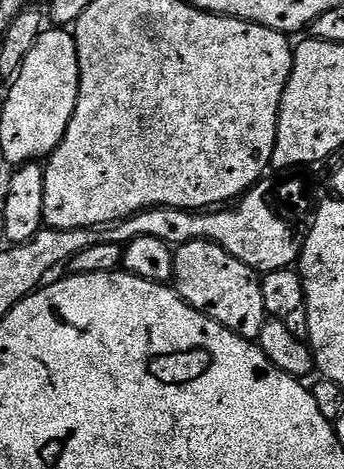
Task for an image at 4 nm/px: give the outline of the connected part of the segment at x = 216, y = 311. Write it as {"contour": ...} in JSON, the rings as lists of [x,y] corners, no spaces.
{"contour":[[[193,239],[175,250],[172,286],[188,305],[240,337],[254,341],[264,329],[268,316],[259,272],[244,265],[244,261],[236,261],[232,253],[212,241]]]}

